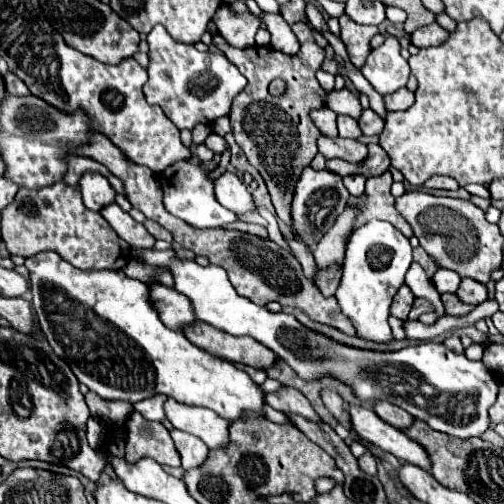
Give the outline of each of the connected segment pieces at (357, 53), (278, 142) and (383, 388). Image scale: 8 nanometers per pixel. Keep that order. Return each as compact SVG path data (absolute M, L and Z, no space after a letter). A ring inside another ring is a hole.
M341 15L339 25L341 25L341 39L343 39L343 43L347 45L347 51L349 51L349 59L357 69L361 69L367 55L369 55L369 51L371 51L369 39L375 33L379 33L379 29L359 25L349 15Z
M295 23L291 25L293 33L297 35L299 43L301 43L301 51L297 55L283 55L271 47L249 47L249 49L237 49L237 47L231 47L221 35L213 35L213 43L225 53L225 57L247 77L247 87L235 97L233 105L231 105L231 113L229 113L229 119L231 119L231 133L237 141L237 145L245 151L249 163L261 173L267 189L269 189L269 195L271 195L271 201L273 201L273 207L277 211L277 217L281 221L285 221L289 225L289 229L293 231L293 219L291 219L291 201L293 201L293 193L295 193L295 183L299 181L299 175L301 171L313 161L313 157L317 155L317 145L315 145L315 139L319 135L319 129L315 127L315 123L311 121L309 117L309 111L315 109L315 107L323 107L325 105L325 91L321 89L319 81L315 79L315 71L321 67L323 59L325 59L325 51L315 43L313 35L311 35L311 29L305 25L305 23ZM275 77L281 77L285 83L287 83L287 89L283 95L279 97L273 97L269 95L267 91L267 85L275 79Z
M133 249L131 253L141 253L149 265L167 265L175 277L175 289L191 299L199 321L231 335L249 335L257 339L305 381L333 377L351 387L359 401L395 403L413 417L425 421L431 429L453 437L479 437L489 427L487 409L495 403L497 387L491 371L481 361L469 361L465 355L455 355L443 347L443 343L433 341L411 345L401 351L357 349L311 331L291 313L273 313L267 307L259 307L245 299L235 291L223 267L201 267L195 261L179 261L171 249Z

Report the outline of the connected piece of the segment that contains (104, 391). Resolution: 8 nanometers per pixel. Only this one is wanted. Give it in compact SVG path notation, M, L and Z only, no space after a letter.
M45 251L25 261L31 275L33 309L39 317L41 331L51 349L69 363L79 383L87 385L93 393L107 401L137 403L163 393L187 405L199 405L215 411L229 423L243 419L245 413L257 413L263 417L265 391L247 377L241 369L225 359L217 359L207 351L195 347L181 331L173 331L163 325L159 311L151 303L151 287L143 281L123 275L123 271L81 271L63 261L57 253Z

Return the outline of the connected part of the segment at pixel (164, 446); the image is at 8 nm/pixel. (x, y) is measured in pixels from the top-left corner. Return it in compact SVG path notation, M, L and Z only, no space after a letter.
M133 411L125 421L125 459L127 463L137 463L143 457L155 459L159 465L181 467L181 455L169 431L161 423L143 419L139 411Z

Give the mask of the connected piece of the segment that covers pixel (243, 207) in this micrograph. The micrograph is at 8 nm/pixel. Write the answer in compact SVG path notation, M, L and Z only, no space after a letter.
M231 171L217 177L217 181L215 181L215 197L225 209L233 211L237 217L257 211L257 205L253 201L253 195L249 193L247 185L243 185L241 179Z

